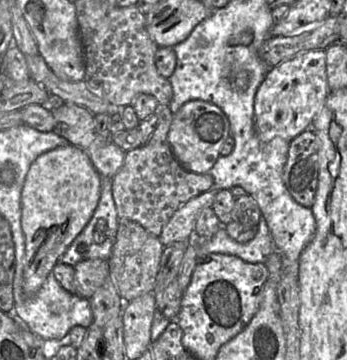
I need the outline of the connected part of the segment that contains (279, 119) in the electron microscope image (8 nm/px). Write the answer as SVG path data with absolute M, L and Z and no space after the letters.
M326 49L303 52L270 68L258 87L254 100L254 125L258 138L263 142L275 137L293 140L311 128L329 93Z

